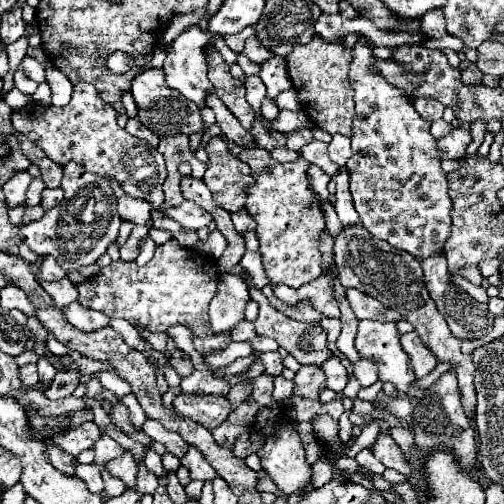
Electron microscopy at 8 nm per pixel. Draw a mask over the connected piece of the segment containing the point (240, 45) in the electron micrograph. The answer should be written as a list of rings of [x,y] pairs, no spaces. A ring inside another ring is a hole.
[[[246,27],[246,29],[244,29],[244,31],[240,31],[236,37],[226,39],[226,43],[228,43],[228,47],[230,47],[232,51],[242,53],[242,51],[244,51],[244,43],[246,43],[246,39],[248,39],[250,35],[254,35],[254,29],[252,29],[252,27]]]

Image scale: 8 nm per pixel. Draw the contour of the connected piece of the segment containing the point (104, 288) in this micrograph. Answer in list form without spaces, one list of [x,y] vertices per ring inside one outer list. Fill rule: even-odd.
[[[174,239],[172,241],[168,241],[166,245],[162,245],[162,247],[156,247],[156,253],[154,253],[154,257],[144,265],[144,267],[138,267],[134,261],[130,261],[130,263],[126,263],[126,261],[116,261],[116,263],[110,263],[106,269],[102,269],[98,275],[94,275],[94,277],[90,277],[90,281],[86,281],[86,283],[80,283],[78,285],[78,291],[80,291],[80,297],[78,297],[78,301],[84,305],[84,307],[88,307],[88,309],[94,309],[94,311],[100,311],[100,313],[104,313],[104,315],[108,315],[110,319],[126,319],[128,323],[132,323],[132,325],[140,325],[140,327],[144,327],[144,329],[148,329],[148,331],[166,331],[168,327],[172,327],[172,325],[186,325],[192,333],[194,333],[194,345],[198,347],[198,351],[200,353],[206,353],[206,351],[210,351],[210,349],[224,349],[228,343],[230,343],[230,331],[222,331],[220,335],[218,333],[212,333],[210,331],[210,317],[208,317],[208,305],[210,305],[210,301],[212,301],[212,297],[218,293],[218,279],[220,279],[220,271],[218,271],[218,265],[216,265],[216,259],[210,259],[210,255],[202,255],[202,253],[198,253],[198,251],[188,251],[188,249],[182,249]]]

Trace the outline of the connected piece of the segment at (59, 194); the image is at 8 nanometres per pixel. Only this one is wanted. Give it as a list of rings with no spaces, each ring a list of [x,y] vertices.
[[[44,189],[42,193],[42,207],[44,209],[52,209],[56,205],[60,205],[64,199],[64,191],[62,189]]]

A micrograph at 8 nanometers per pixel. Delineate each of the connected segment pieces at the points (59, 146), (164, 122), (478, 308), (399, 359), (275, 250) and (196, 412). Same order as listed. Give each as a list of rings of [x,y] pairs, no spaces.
[[[78,83],[74,85],[72,101],[66,107],[40,105],[32,101],[20,111],[12,113],[12,123],[16,131],[28,135],[38,147],[42,147],[42,151],[54,163],[82,163],[82,167],[86,167],[94,175],[116,179],[126,195],[144,199],[154,207],[160,207],[164,201],[162,183],[166,179],[164,157],[146,141],[120,129],[116,115],[118,113],[114,111],[114,107],[102,101],[98,91],[90,83]]]
[[[146,69],[142,75],[134,77],[130,91],[132,91],[134,101],[138,105],[138,119],[150,131],[154,131],[158,137],[176,135],[176,133],[192,135],[192,133],[204,129],[204,123],[202,123],[198,107],[194,107],[194,103],[190,103],[188,99],[184,99],[182,95],[178,95],[178,91],[172,91],[166,85],[162,69]]]
[[[444,255],[422,259],[422,269],[424,269],[424,283],[430,291],[430,297],[434,299],[438,311],[444,315],[454,337],[458,337],[458,339],[480,339],[492,331],[494,315],[488,311],[488,307],[484,303],[478,303],[466,291],[462,291],[460,287],[456,287],[452,283],[452,279],[446,271],[446,257]]]
[[[360,321],[354,345],[356,345],[362,359],[370,359],[370,361],[376,363],[380,381],[392,383],[400,393],[404,393],[412,399],[418,399],[418,401],[426,395],[426,389],[416,387],[418,377],[414,375],[414,371],[410,367],[410,357],[406,355],[406,351],[400,345],[400,333],[398,333],[394,323],[390,325],[390,323],[378,323],[378,321]]]
[[[244,149],[238,155],[250,167],[254,185],[246,189],[244,209],[256,221],[256,237],[260,241],[262,263],[272,283],[284,283],[292,289],[314,281],[320,275],[318,237],[324,229],[324,213],[318,197],[308,187],[306,159],[298,157],[292,163],[278,163],[266,149]]]
[[[178,393],[174,399],[176,411],[180,415],[190,417],[192,421],[200,421],[204,427],[214,429],[228,419],[232,413],[232,405],[222,395],[188,395]]]

